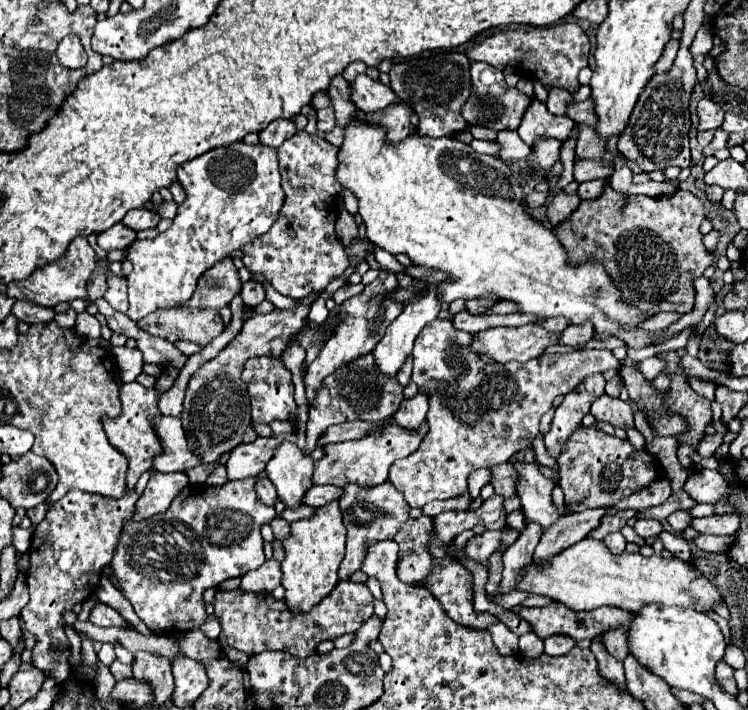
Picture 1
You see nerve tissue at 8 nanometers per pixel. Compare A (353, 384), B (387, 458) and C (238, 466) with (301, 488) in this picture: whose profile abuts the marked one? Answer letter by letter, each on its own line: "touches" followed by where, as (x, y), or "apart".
A: touches (303, 454)
B: touches (312, 473)
C: touches (277, 448)

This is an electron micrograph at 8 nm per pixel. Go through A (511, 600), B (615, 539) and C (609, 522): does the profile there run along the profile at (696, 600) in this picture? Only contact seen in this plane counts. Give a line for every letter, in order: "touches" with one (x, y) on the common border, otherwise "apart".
A: touches (524, 590)
B: touches (610, 551)
C: touches (594, 539)

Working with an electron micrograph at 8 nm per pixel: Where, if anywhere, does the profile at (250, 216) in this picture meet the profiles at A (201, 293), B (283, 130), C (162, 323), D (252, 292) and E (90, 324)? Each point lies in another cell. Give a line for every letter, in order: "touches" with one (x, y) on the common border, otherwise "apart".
A: touches (202, 275)
B: touches (268, 145)
C: touches (160, 308)
D: apart
E: apart

